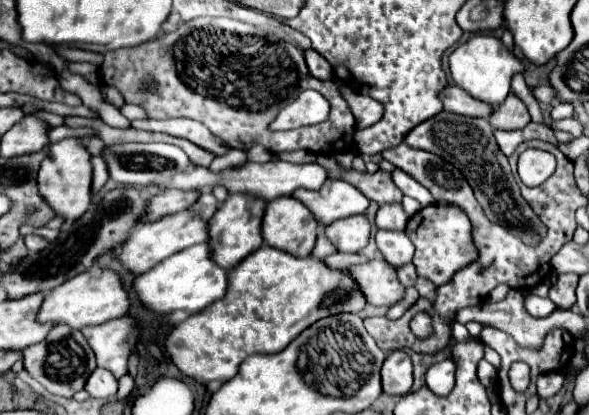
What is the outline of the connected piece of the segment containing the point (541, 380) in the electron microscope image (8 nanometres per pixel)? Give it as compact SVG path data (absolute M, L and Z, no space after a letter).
M561 371L541 374L536 382L539 397L546 399L555 395L563 387L563 381L565 381L565 377L563 377Z

